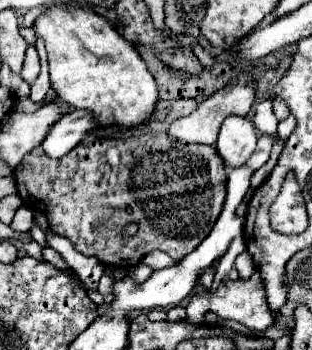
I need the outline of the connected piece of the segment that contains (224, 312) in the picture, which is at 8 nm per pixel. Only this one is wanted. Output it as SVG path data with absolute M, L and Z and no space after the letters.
M257 270L251 274L249 280L229 280L229 282L223 282L213 294L211 292L201 292L201 294L193 296L189 300L189 304L187 304L185 310L187 310L187 318L185 320L191 322L191 324L195 324L195 326L201 326L203 324L203 314L207 310L215 312L219 318L237 320L243 326L247 326L249 330L257 330L257 332L263 332L263 330L267 330L269 326L275 324L273 312L267 306L263 278L261 278L261 274Z

